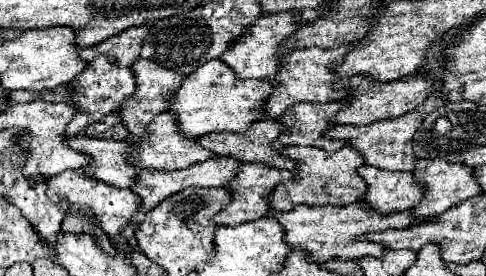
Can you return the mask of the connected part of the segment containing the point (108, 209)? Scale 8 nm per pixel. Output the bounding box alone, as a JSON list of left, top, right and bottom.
[48,171,140,237]

